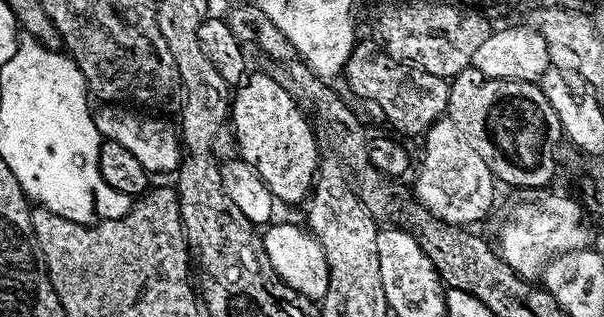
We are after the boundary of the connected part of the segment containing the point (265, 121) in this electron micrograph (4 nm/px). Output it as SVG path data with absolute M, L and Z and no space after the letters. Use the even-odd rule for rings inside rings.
M247 75L241 81L242 93L234 100L232 131L238 139L241 159L246 160L260 174L275 201L298 204L309 197L316 179L318 164L313 137L309 129L290 109L291 99L274 85L270 76Z

